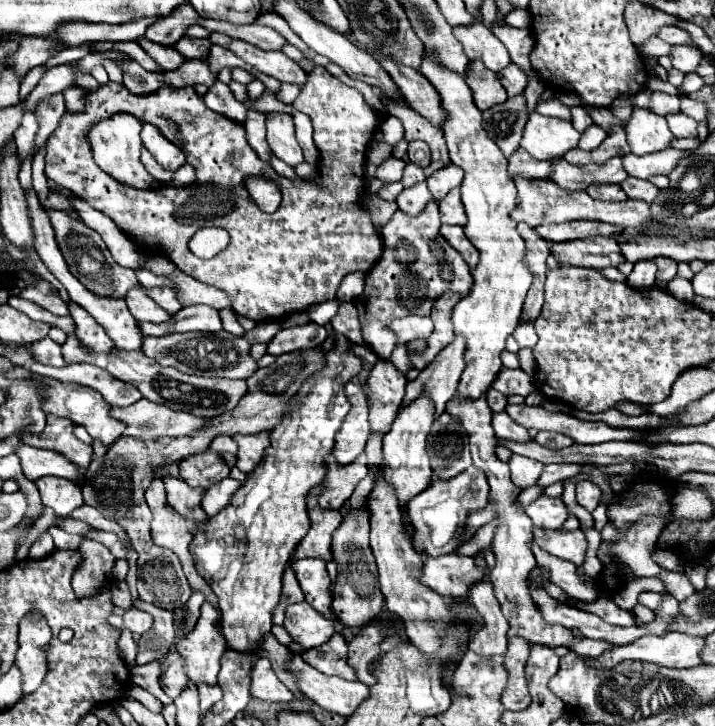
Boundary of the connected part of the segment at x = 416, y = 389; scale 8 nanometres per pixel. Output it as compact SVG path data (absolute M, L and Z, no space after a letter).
M454 337L454 341L446 345L436 355L436 359L426 369L422 369L422 373L414 381L408 381L404 405L416 399L426 389L436 403L436 415L440 415L444 411L446 401L456 393L458 381L466 367L464 351L466 351L466 339Z

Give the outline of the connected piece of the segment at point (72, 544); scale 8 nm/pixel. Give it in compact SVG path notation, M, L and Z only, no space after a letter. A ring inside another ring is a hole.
M52 527L52 537L54 537L54 545L58 549L78 549L80 543L84 541L82 535L70 535L70 533L62 531L60 527Z

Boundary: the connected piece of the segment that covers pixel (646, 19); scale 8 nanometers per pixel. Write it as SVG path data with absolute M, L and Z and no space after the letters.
M630 3L624 11L624 17L626 17L628 31L630 31L630 39L636 47L644 45L650 37L654 37L660 27L664 27L664 25L678 27L680 23L684 23L684 19L680 19L680 17L668 15L664 11L658 11L654 7L642 5L642 3Z

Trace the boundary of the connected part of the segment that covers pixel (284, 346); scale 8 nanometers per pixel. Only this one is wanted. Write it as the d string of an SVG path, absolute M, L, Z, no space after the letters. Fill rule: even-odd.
M316 323L294 327L294 329L282 329L268 343L268 355L278 357L294 349L310 349L314 345L324 343L324 339L326 339L326 329Z

